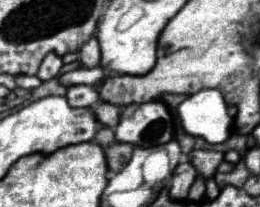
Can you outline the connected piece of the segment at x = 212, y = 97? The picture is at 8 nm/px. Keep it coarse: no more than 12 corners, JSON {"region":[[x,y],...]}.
{"region":[[188,96],[176,110],[186,134],[222,144],[234,132],[224,96]]}

